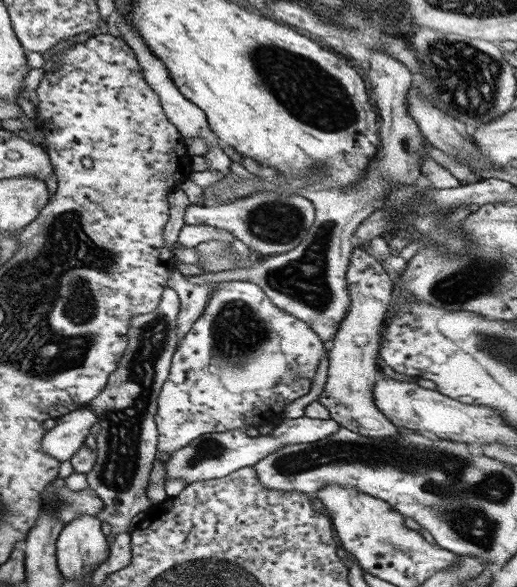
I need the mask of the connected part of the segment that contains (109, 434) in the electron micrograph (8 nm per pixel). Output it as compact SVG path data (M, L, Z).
M165 287L163 289L163 292L161 293L159 304L157 304L157 308L155 310L151 310L151 312L147 314L141 314L135 318L132 318L129 320L129 332L127 333L127 348L125 348L124 353L121 355L121 358L118 360L119 364L117 364L116 370L113 370L112 374L109 374L107 378L107 384L105 384L104 388L101 389L97 396L93 399L91 399L85 406L93 411L93 414L98 418L96 425L97 427L94 429L94 437L96 440L96 461L93 465L93 468L89 470L88 473L85 473L86 476L86 483L88 484L88 488L95 493L102 501L103 506L102 509L96 514L95 518L100 522L107 522L107 524L110 524L111 531L108 535L105 536L105 541L107 542L107 547L111 548L111 543L113 540L113 535L117 533L122 533L126 531L127 523L129 523L131 520L136 520L136 518L143 513L143 511L146 510L146 508L149 505L153 505L152 502L148 501L148 498L146 497L145 491L146 491L146 485L148 484L148 474L151 470L151 466L153 466L153 463L155 460L153 459L153 454L155 454L156 451L156 441L157 441L157 431L154 421L154 414L156 413L156 400L161 388L161 385L163 385L163 382L165 382L165 379L167 379L167 374L169 371L169 364L172 359L172 354L175 351L177 338L175 338L175 320L179 311L180 303L179 299L177 299L177 294L175 294L175 291L171 287Z

